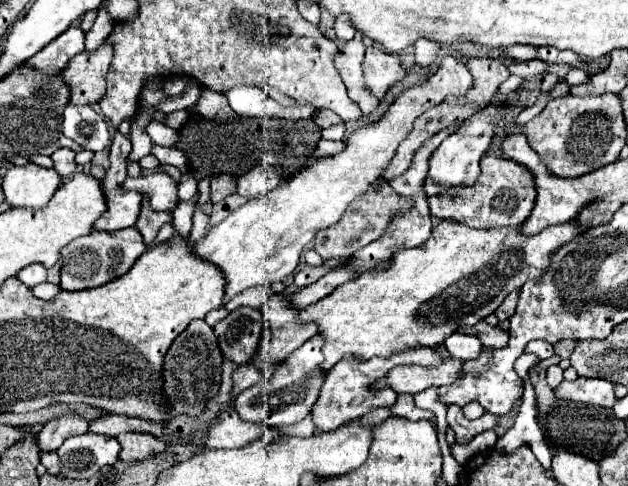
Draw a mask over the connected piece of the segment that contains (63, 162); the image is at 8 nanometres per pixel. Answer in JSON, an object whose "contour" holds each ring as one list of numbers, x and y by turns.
{"contour":[[62,148,62,150,56,150,50,158,54,162,54,170,58,172,58,176,64,180,68,176,72,176,76,172,76,162,74,162,74,150,70,148]]}

